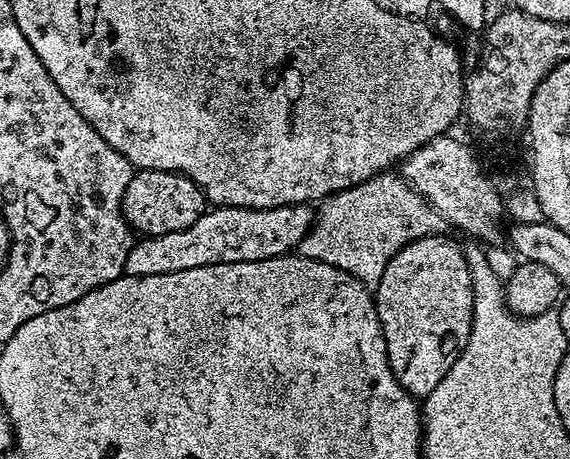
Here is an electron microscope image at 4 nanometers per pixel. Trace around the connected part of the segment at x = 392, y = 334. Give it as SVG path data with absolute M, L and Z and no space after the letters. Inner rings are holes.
M445 236L424 237L403 247L375 287L389 366L405 392L418 399L443 383L443 375L467 347L473 326L473 280L465 249Z

